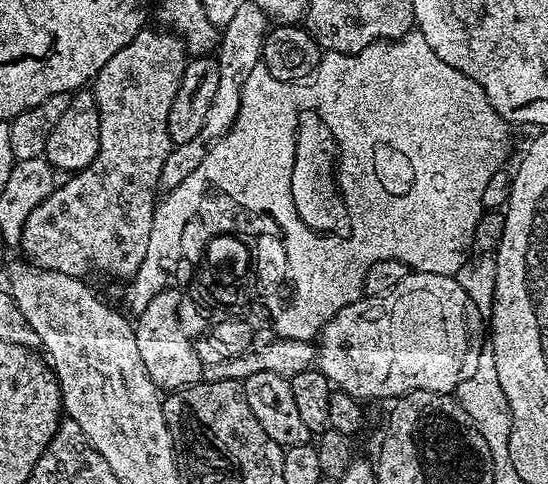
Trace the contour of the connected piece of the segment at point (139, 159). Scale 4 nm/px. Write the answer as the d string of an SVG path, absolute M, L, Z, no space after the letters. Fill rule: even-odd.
M144 29L138 31L133 37L133 41L129 41L129 45L125 45L125 49L117 49L117 53L113 53L113 57L109 57L109 61L105 61L105 65L100 69L99 74L93 80L93 90L95 92L95 100L97 101L97 113L99 114L99 148L97 149L97 157L93 157L91 164L84 171L76 171L70 177L56 186L55 191L49 193L47 197L31 213L28 220L24 223L23 238L21 242L21 250L23 249L25 259L28 263L36 265L37 268L43 268L44 271L59 271L61 274L69 274L78 277L87 277L90 271L100 271L103 275L108 275L111 279L130 280L132 275L137 273L137 269L141 265L141 261L145 261L145 249L149 249L149 233L153 229L153 217L155 216L155 204L157 202L157 194L160 190L159 178L161 177L161 169L165 165L165 157L169 157L172 149L171 138L167 132L167 118L169 117L169 105L173 105L173 97L177 97L177 85L181 85L181 77L187 68L189 52L183 46L182 39L177 35L171 34L166 29Z

